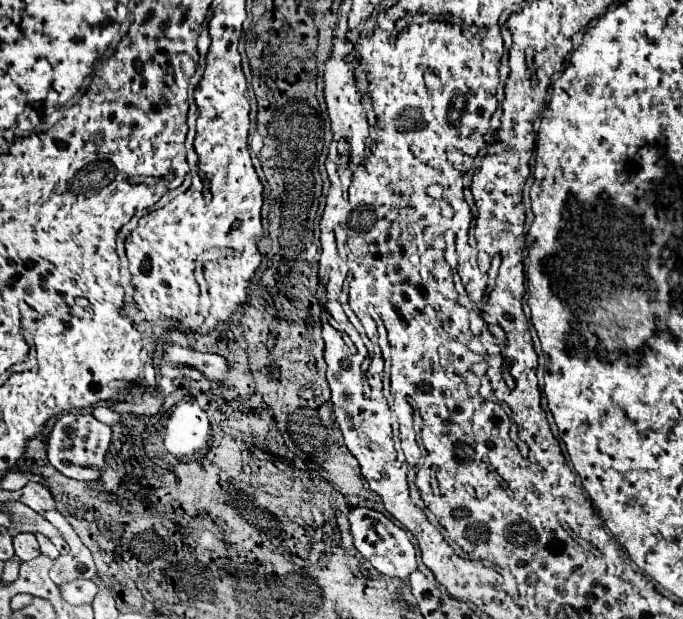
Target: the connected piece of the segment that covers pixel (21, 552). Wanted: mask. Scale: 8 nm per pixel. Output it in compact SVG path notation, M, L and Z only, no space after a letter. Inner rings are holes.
M23 532L23 534L17 534L15 536L15 556L19 560L31 560L39 554L39 542L37 542L37 536L35 534L29 534L29 532Z

